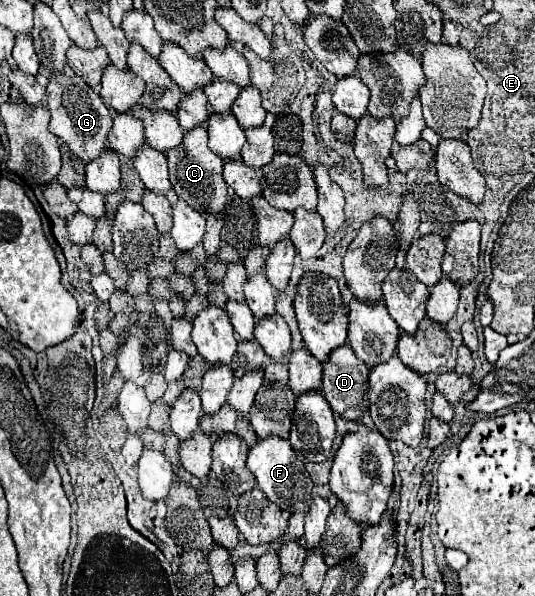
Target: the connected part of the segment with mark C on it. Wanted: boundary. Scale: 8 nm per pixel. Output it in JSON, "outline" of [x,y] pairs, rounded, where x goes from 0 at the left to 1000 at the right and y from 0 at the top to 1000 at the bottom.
{"outline":[[[385,206],[351,220],[344,227],[344,237],[336,240],[336,247],[314,253],[310,263],[314,263],[314,284],[318,284],[318,307],[321,307],[321,314],[336,334],[355,341],[355,347],[374,354],[378,361],[411,357],[419,351],[419,344],[426,337],[426,331],[422,331],[426,310],[415,300],[419,270],[389,250]]]}

